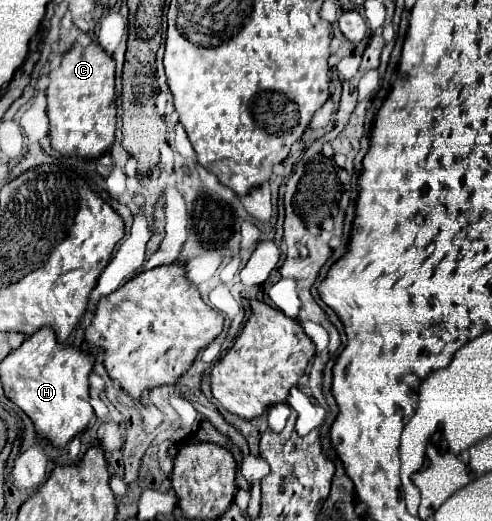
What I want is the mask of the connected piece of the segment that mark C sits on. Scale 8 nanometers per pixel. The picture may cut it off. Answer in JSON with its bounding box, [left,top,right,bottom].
[48,43,116,157]

